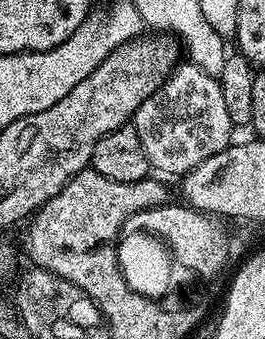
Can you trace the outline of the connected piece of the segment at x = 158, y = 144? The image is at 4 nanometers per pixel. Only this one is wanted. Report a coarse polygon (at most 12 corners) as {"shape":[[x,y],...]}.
{"shape":[[177,64],[134,124],[157,174],[234,141],[219,80]]}

